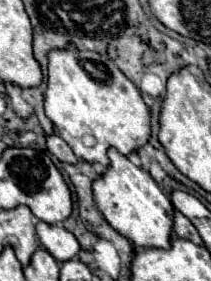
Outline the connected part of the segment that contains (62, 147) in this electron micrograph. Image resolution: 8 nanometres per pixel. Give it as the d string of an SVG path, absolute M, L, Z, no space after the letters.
M58 135L46 137L46 147L48 147L48 151L50 151L56 159L60 159L60 161L64 161L64 163L76 163L76 161L78 161L76 155L72 153L70 145L68 145L62 137L58 137Z

